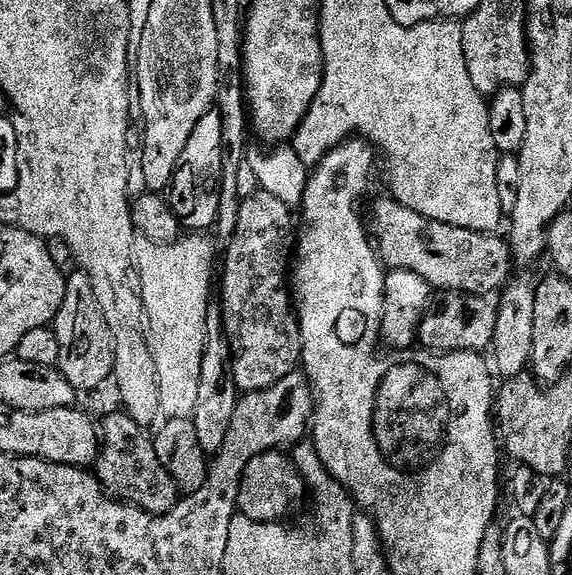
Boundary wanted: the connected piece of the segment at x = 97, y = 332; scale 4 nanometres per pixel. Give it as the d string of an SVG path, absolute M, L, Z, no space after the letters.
M81 270L69 273L64 302L52 325L56 338L60 338L60 358L57 369L79 393L90 392L109 381L114 375L114 339L104 318L104 310L92 288L90 275Z

